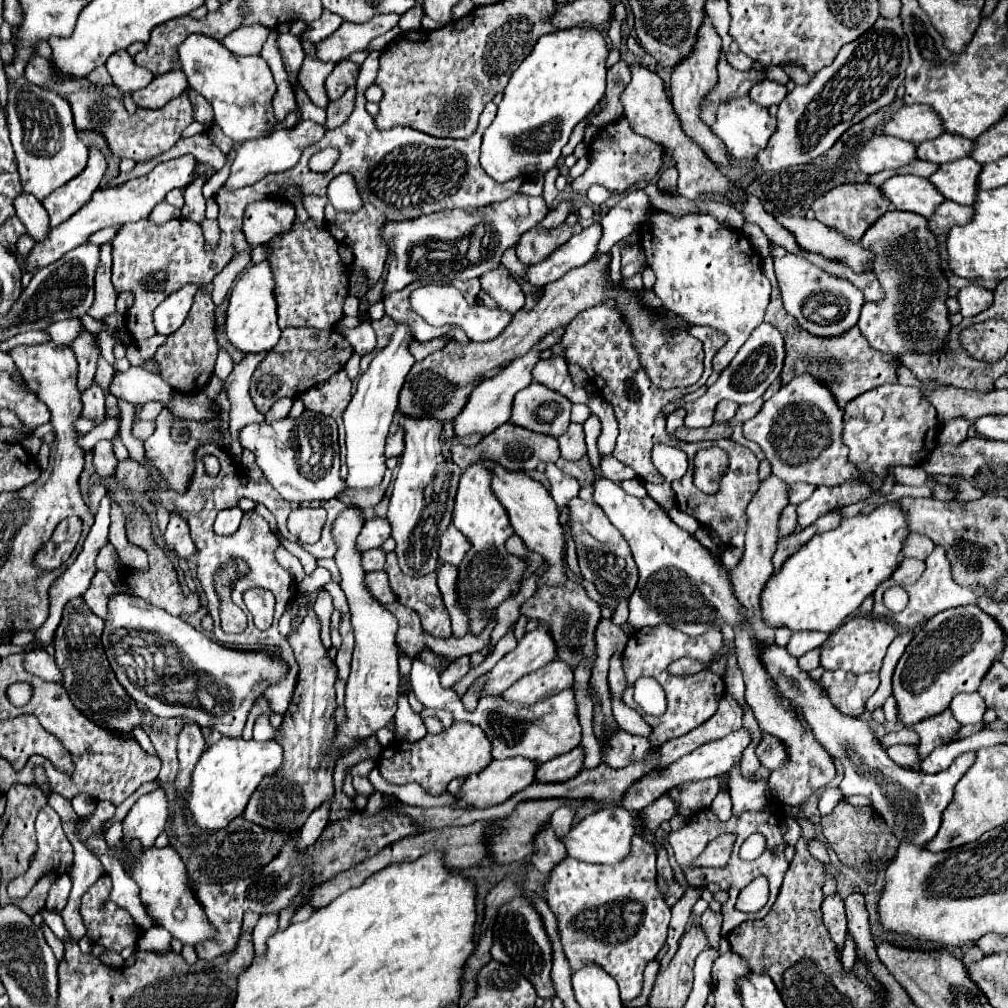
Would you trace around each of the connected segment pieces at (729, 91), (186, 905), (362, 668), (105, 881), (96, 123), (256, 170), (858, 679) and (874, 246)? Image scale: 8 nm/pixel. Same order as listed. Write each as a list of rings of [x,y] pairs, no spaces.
[[[725,56],[719,60],[719,82],[701,102],[701,120],[711,126],[715,122],[715,108],[723,100],[731,100],[735,96],[745,96],[757,84],[757,80],[765,78],[765,68],[753,68],[749,72],[739,72],[725,62]]]
[[[149,848],[143,852],[143,860],[139,860],[139,868],[135,872],[127,872],[141,888],[141,902],[145,904],[147,914],[159,922],[163,928],[171,932],[173,938],[181,940],[183,944],[199,944],[211,936],[215,936],[215,930],[207,924],[207,916],[201,908],[201,904],[195,900],[193,892],[187,888],[187,870],[181,862],[179,854],[171,848]]]
[[[347,508],[343,510],[335,524],[333,524],[333,536],[337,540],[337,554],[335,562],[341,572],[341,588],[347,594],[349,610],[351,610],[351,622],[355,626],[355,652],[353,652],[353,664],[351,674],[347,680],[345,690],[345,710],[347,720],[345,724],[337,726],[335,740],[331,740],[329,756],[331,754],[347,754],[353,748],[357,748],[359,742],[367,740],[369,736],[375,736],[379,728],[387,726],[397,710],[397,696],[399,696],[399,666],[397,666],[397,644],[395,644],[395,616],[387,612],[365,588],[363,578],[365,572],[361,568],[361,554],[355,552],[355,540],[363,528],[363,516],[359,508]]]
[[[103,874],[95,886],[91,886],[83,898],[81,898],[81,918],[83,918],[83,924],[87,928],[87,936],[91,938],[91,942],[95,944],[101,944],[103,948],[109,948],[109,950],[115,950],[115,952],[121,952],[123,948],[127,946],[133,946],[137,942],[137,938],[141,936],[141,930],[135,926],[131,914],[123,908],[119,908],[115,902],[109,900],[109,888],[111,886],[111,878],[107,874]]]
[[[97,90],[73,92],[67,96],[67,102],[73,110],[75,128],[79,132],[93,130],[97,134],[103,134],[111,154],[115,154],[119,158],[131,158],[135,162],[155,158],[155,156],[167,152],[169,148],[173,148],[175,142],[179,140],[181,132],[193,122],[193,108],[185,94],[173,98],[163,108],[157,108],[157,110],[137,108],[135,114],[127,114],[123,100],[119,96],[109,94],[107,90],[105,92],[101,92],[101,90],[99,92]]]
[[[303,120],[299,126],[295,126],[291,132],[285,132],[285,130],[275,130],[269,138],[259,138],[259,140],[249,140],[249,142],[243,142],[237,146],[237,156],[231,164],[231,174],[227,178],[227,182],[223,184],[225,190],[237,190],[237,188],[243,188],[243,186],[251,186],[255,182],[259,182],[261,178],[265,178],[267,174],[271,172],[283,172],[283,170],[289,170],[293,168],[297,162],[299,162],[299,156],[301,152],[315,144],[317,140],[321,140],[325,134],[325,128],[311,122],[311,120]]]
[[[835,670],[835,672],[825,672],[817,684],[841,714],[859,716],[865,710],[867,698],[879,686],[879,674],[877,672],[851,674]]]
[[[889,210],[885,212],[861,238],[863,248],[871,248],[875,254],[875,260],[879,260],[879,272],[877,278],[881,282],[881,288],[885,290],[885,300],[879,304],[867,302],[863,304],[861,318],[859,318],[859,328],[865,340],[869,342],[871,348],[885,352],[885,354],[897,354],[903,356],[905,352],[937,352],[945,346],[945,338],[949,334],[949,312],[945,306],[947,300],[947,290],[949,284],[941,274],[939,268],[939,256],[937,256],[937,240],[927,228],[927,220],[909,212],[895,212]]]

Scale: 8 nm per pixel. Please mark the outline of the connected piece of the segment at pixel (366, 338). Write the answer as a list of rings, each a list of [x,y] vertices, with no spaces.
[[[365,320],[357,328],[337,328],[337,330],[345,334],[345,338],[351,342],[359,356],[369,354],[375,348],[375,332],[371,328],[371,320]]]

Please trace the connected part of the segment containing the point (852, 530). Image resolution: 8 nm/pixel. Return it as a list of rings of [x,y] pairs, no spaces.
[[[887,502],[867,516],[843,518],[839,528],[813,536],[767,580],[761,592],[763,622],[771,628],[787,628],[791,634],[801,630],[831,634],[883,580],[891,578],[907,534],[905,514],[895,502]]]

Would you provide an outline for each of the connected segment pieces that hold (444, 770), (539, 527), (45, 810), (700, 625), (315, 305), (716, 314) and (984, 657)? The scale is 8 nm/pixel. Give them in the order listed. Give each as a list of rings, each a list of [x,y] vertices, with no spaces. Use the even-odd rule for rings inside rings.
[[[455,722],[441,734],[427,734],[417,742],[391,742],[379,758],[381,776],[391,784],[417,782],[427,794],[443,794],[453,778],[467,778],[481,772],[491,762],[491,744],[481,728],[467,722]]]
[[[491,464],[489,466],[491,472],[491,490],[495,494],[495,498],[503,504],[503,508],[507,510],[509,522],[515,530],[515,534],[523,540],[523,544],[527,546],[529,552],[539,552],[547,562],[549,562],[549,570],[541,576],[539,584],[563,584],[563,580],[567,580],[565,568],[563,568],[563,560],[561,560],[561,552],[565,546],[565,530],[559,524],[559,508],[555,506],[555,502],[551,500],[551,494],[545,490],[543,484],[531,480],[527,474],[513,474],[507,468],[499,466],[499,464]]]
[[[45,805],[41,809],[35,828],[39,850],[33,856],[29,870],[9,882],[8,895],[12,900],[26,896],[45,872],[65,872],[73,862],[71,844],[64,833],[61,818],[51,806]]]
[[[593,414],[585,422],[587,458],[595,476],[593,502],[601,506],[611,524],[625,536],[639,566],[639,584],[629,600],[629,626],[633,630],[641,630],[645,626],[665,622],[689,636],[701,636],[703,632],[707,632],[707,628],[721,630],[725,624],[735,628],[735,620],[739,620],[739,602],[731,594],[729,572],[721,568],[715,556],[707,548],[703,548],[689,532],[673,524],[673,520],[659,508],[653,498],[645,496],[639,500],[635,496],[629,496],[617,482],[603,476],[603,456],[597,450],[599,434],[601,422]]]
[[[311,218],[307,222],[295,220],[291,230],[275,236],[267,242],[267,262],[273,272],[275,280],[275,300],[277,300],[277,316],[279,316],[279,328],[289,328],[289,326],[307,326],[307,328],[317,328],[317,330],[327,330],[333,328],[341,318],[343,318],[343,300],[349,296],[349,270],[341,262],[337,254],[337,240],[329,234],[325,226],[317,226]]]
[[[653,212],[641,226],[639,236],[647,266],[657,278],[653,292],[663,300],[663,306],[691,326],[711,326],[729,336],[729,342],[712,361],[713,370],[721,372],[729,366],[751,332],[763,322],[769,304],[771,284],[763,274],[761,264],[755,264],[757,258],[749,238],[743,232],[721,226],[707,214],[673,218],[667,212]]]
[[[977,606],[949,608],[931,618],[905,648],[893,674],[893,696],[897,700],[899,722],[911,728],[921,720],[947,710],[951,700],[959,694],[955,690],[975,692],[979,680],[987,674],[991,660],[1003,652],[1003,642],[1005,636],[999,624]]]

